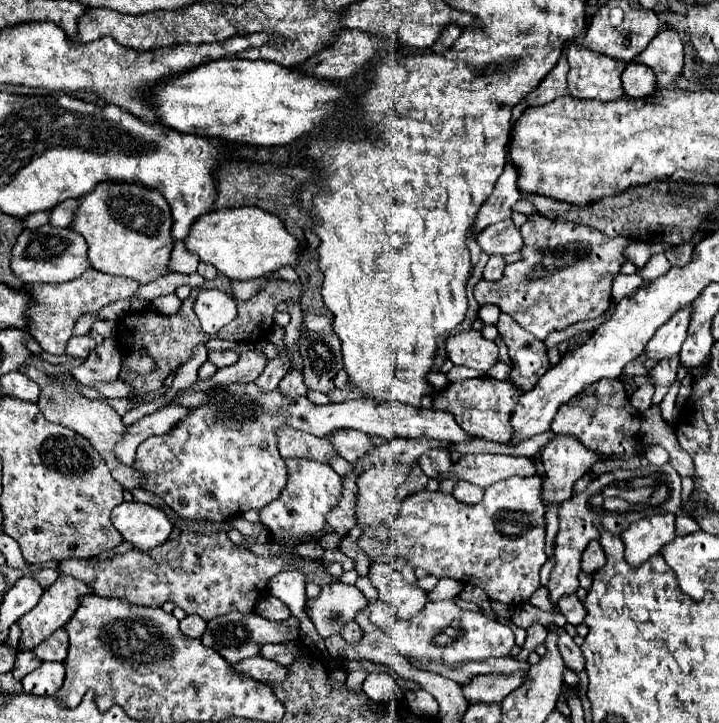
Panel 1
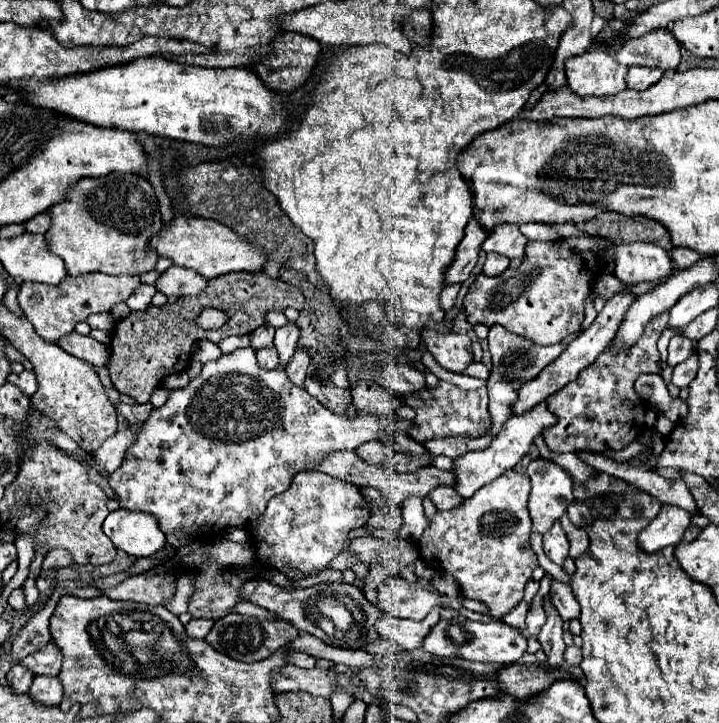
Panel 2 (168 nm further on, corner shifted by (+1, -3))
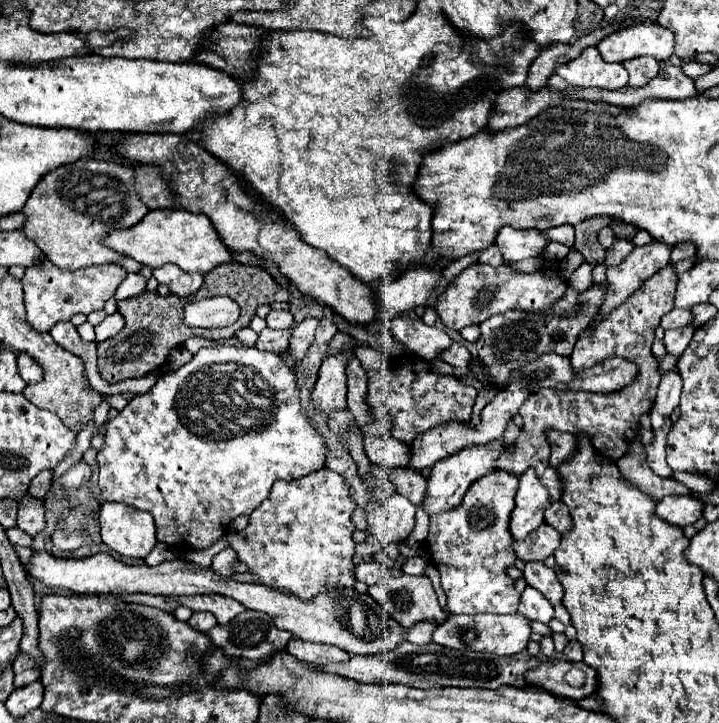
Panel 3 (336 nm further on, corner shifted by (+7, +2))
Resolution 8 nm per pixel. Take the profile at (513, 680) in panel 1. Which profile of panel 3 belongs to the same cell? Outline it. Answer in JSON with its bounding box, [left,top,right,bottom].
[524,658,596,700]

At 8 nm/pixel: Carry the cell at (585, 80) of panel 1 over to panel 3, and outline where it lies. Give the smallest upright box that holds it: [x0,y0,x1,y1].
[556,46,628,90]

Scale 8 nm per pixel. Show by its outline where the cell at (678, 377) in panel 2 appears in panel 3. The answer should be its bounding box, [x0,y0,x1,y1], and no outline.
[650,370,682,430]

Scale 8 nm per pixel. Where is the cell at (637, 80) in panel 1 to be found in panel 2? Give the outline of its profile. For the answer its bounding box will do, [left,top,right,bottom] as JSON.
[626,67,664,91]

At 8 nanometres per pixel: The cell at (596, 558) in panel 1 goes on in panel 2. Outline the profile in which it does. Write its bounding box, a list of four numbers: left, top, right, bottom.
[560,513,588,559]

